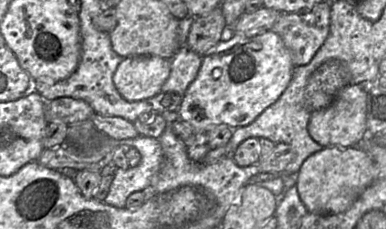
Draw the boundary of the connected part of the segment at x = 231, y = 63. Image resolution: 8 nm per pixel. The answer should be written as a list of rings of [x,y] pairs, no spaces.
[[[269,30],[254,37],[233,34],[228,40],[220,41],[214,49],[203,56],[198,75],[185,92],[178,115],[197,134],[205,134],[219,125],[245,127],[281,97],[292,80],[294,67],[287,48],[275,32]]]

